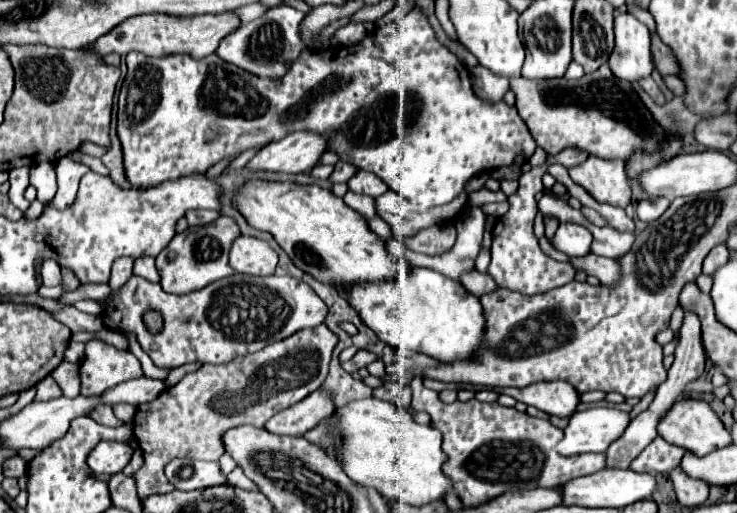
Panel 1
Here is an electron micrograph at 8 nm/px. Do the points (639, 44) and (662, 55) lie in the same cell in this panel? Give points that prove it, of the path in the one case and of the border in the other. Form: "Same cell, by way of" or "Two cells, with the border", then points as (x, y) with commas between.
Two cells, with the border (652, 35), (652, 46), (650, 47), (650, 49), (652, 50), (652, 61), (654, 62), (655, 72)

